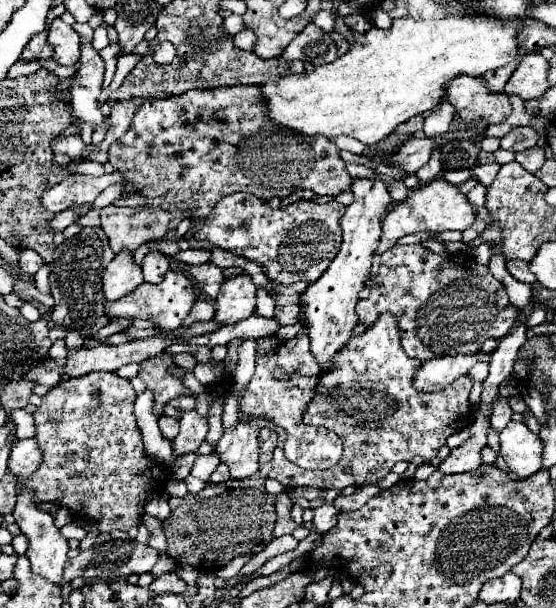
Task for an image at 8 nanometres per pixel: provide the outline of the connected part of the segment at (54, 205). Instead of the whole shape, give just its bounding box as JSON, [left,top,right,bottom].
[43,172,123,212]

